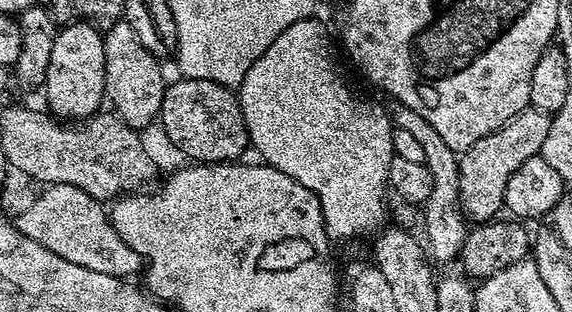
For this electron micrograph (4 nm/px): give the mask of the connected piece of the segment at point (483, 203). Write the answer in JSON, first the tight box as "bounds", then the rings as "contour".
{"bounds":[459,108,552,223],"contour":[[[528,108],[497,128],[497,132],[481,136],[473,148],[459,154],[459,204],[472,223],[490,222],[498,215],[495,214],[498,210],[504,209],[505,187],[509,184],[509,176],[513,176],[513,172],[517,172],[525,160],[542,155],[551,120],[552,115]]]}

